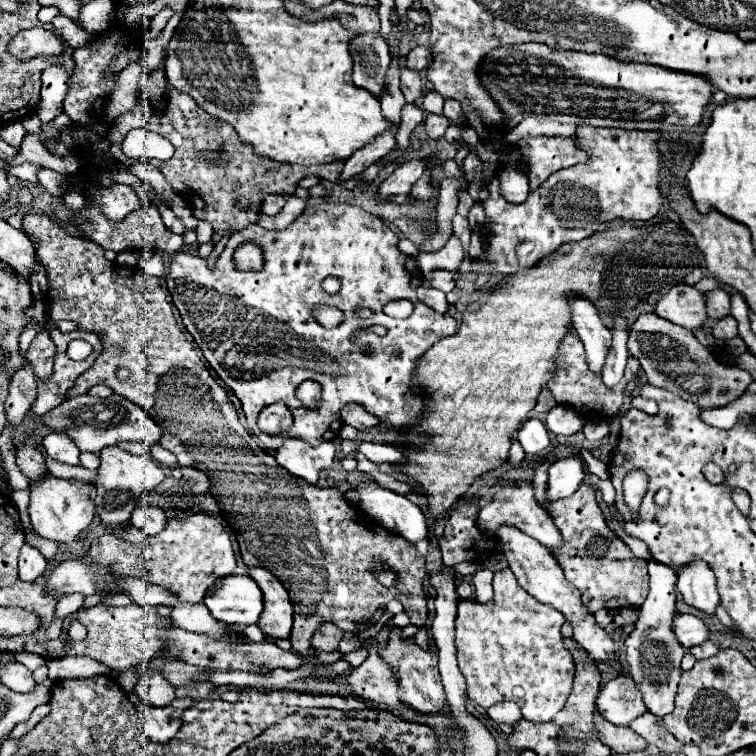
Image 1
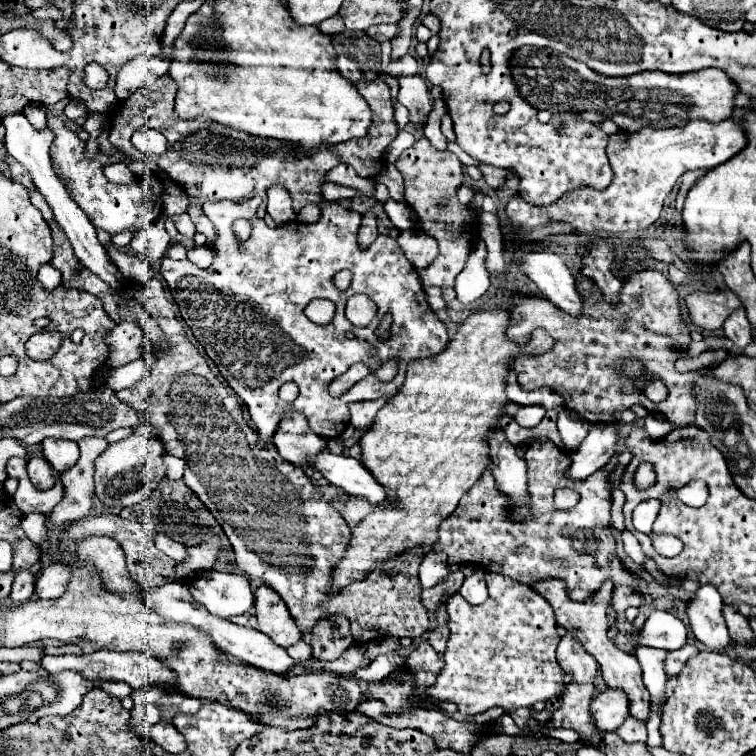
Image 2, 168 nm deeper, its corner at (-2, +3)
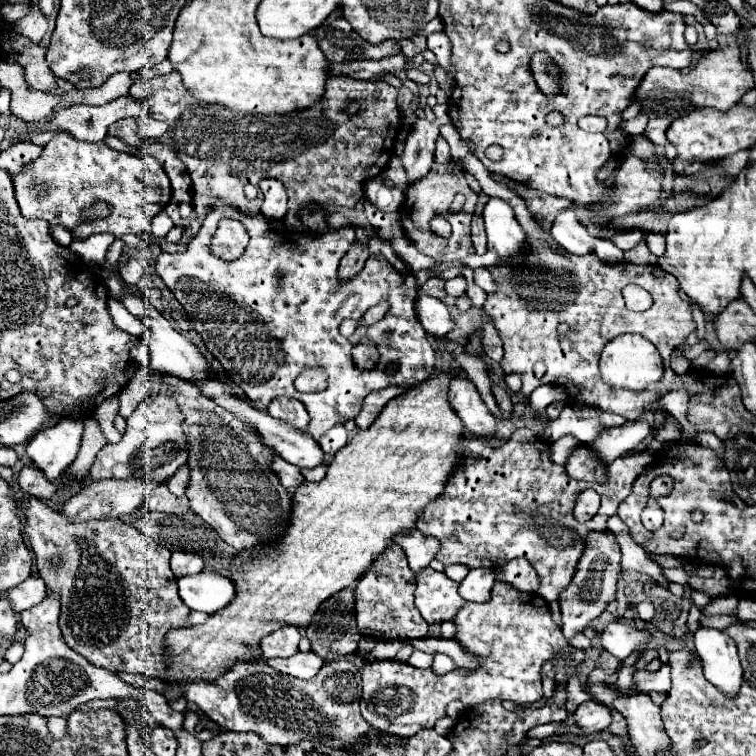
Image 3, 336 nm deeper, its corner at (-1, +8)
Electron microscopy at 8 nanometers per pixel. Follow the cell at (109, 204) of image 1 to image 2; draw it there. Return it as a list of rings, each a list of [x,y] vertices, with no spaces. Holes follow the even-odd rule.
[[[58,116],[50,118],[50,120],[48,120],[48,126],[50,126],[50,128],[54,130],[54,134],[56,134],[56,138],[54,138],[54,142],[52,142],[52,148],[50,148],[52,168],[54,168],[56,176],[64,182],[64,186],[66,186],[66,190],[68,190],[68,196],[84,210],[84,214],[86,214],[88,220],[94,224],[94,228],[100,228],[100,230],[104,230],[104,232],[108,232],[108,234],[118,234],[118,232],[124,232],[124,230],[128,230],[128,232],[134,234],[134,232],[138,232],[138,230],[142,230],[142,228],[148,228],[152,222],[156,222],[156,220],[162,216],[162,198],[160,198],[160,196],[164,194],[164,184],[162,184],[160,176],[158,176],[156,182],[154,182],[154,176],[152,176],[152,180],[146,182],[146,178],[150,178],[150,176],[138,176],[138,174],[134,174],[134,184],[114,184],[114,182],[110,182],[110,180],[104,176],[104,166],[110,166],[110,164],[116,164],[116,162],[128,164],[128,160],[130,160],[128,154],[116,150],[116,156],[104,156],[104,152],[98,152],[96,156],[88,158],[88,156],[86,156],[86,142],[80,140],[72,130],[68,130],[66,124],[64,124]]]

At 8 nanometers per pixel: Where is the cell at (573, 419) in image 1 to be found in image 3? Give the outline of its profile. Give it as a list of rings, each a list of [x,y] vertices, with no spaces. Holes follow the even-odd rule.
[[[565,435],[565,437],[561,437],[561,439],[557,439],[557,441],[551,443],[551,459],[553,459],[555,463],[559,463],[559,465],[565,465],[567,459],[569,459],[569,455],[571,455],[579,445],[581,445],[581,443],[579,443],[573,435]]]

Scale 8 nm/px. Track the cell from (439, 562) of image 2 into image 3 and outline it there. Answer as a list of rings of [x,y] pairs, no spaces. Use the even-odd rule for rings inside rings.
[[[415,531],[415,535],[399,535],[399,539],[395,539],[395,543],[399,543],[403,547],[407,559],[409,559],[409,567],[415,567],[415,573],[419,573],[423,567],[427,567],[435,559],[435,555],[441,547],[441,543],[435,537],[423,535],[421,531]]]

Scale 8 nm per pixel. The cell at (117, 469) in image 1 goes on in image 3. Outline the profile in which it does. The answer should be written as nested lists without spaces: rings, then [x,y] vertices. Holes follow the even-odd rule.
[[[163,385],[157,395],[137,405],[133,415],[127,419],[123,439],[115,445],[105,445],[99,451],[91,467],[91,479],[147,479],[163,483],[177,471],[179,465],[187,461],[187,439],[183,435],[181,423],[183,413],[171,399],[171,389]]]

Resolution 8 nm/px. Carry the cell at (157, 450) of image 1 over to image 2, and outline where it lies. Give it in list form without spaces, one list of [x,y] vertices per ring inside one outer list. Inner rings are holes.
[[[166,454],[164,456],[164,464],[168,468],[168,480],[180,480],[182,474],[184,474],[184,460],[182,458],[176,458],[176,456],[170,456]]]

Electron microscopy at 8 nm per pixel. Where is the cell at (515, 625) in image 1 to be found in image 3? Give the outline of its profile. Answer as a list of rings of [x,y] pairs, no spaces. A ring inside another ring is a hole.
[[[495,581],[491,589],[491,597],[483,603],[471,603],[465,601],[465,605],[457,611],[453,617],[453,623],[457,627],[455,639],[459,641],[461,649],[477,659],[475,669],[461,669],[455,667],[453,671],[445,675],[435,675],[431,669],[417,669],[409,663],[401,661],[375,661],[365,663],[361,667],[361,679],[363,679],[363,697],[361,697],[361,713],[363,719],[379,729],[379,731],[391,731],[399,737],[411,737],[421,729],[431,729],[435,721],[445,717],[445,707],[449,701],[457,699],[467,709],[487,703],[487,701],[513,701],[513,703],[533,703],[543,697],[543,685],[541,685],[541,667],[545,661],[551,659],[583,659],[583,649],[575,649],[569,645],[569,641],[563,637],[561,629],[553,623],[547,601],[541,599],[537,593],[519,591],[509,583]]]

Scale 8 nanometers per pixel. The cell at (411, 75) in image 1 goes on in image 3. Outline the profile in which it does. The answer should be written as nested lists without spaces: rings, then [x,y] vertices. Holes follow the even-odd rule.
[[[417,117],[417,121],[411,125],[409,137],[405,141],[405,149],[399,155],[409,183],[421,179],[431,169],[437,135],[439,135],[437,123],[429,123]]]

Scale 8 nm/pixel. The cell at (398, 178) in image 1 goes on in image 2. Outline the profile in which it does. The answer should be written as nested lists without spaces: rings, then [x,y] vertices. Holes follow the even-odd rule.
[[[366,212],[362,216],[362,226],[360,226],[360,232],[358,232],[358,246],[362,250],[366,250],[378,236],[378,230],[376,230],[376,216],[374,212]]]

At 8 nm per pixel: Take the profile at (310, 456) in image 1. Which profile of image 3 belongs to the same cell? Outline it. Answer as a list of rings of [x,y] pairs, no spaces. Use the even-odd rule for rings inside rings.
[[[291,397],[273,399],[267,413],[269,413],[271,417],[279,419],[279,421],[285,421],[285,423],[297,427],[299,431],[305,431],[305,429],[309,427],[309,415],[307,415],[303,403],[291,399]]]

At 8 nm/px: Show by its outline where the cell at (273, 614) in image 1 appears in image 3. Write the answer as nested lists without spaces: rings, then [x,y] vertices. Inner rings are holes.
[[[287,625],[287,627],[279,627],[277,631],[265,635],[261,639],[261,651],[263,657],[291,657],[297,653],[297,645],[301,639],[301,629],[295,625]]]

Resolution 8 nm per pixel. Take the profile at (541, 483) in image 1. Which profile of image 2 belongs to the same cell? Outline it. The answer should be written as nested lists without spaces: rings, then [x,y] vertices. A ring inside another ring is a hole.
[[[550,440],[530,442],[524,460],[532,496],[528,516],[524,516],[524,520],[512,520],[512,516],[508,516],[508,500],[496,492],[494,476],[486,468],[484,476],[480,476],[480,480],[460,498],[456,512],[440,524],[434,548],[448,554],[448,564],[472,564],[488,572],[500,572],[522,584],[558,578],[566,582],[568,596],[578,602],[588,600],[606,578],[612,578],[614,586],[632,586],[646,592],[646,582],[630,574],[616,558],[616,540],[610,526],[604,524],[610,522],[612,490],[620,484],[624,466],[618,466],[612,472],[598,470],[582,482],[568,480],[564,472],[568,470],[570,458]],[[558,488],[574,488],[580,494],[580,502],[572,510],[558,510],[554,506],[554,490]],[[572,546],[582,546],[582,552]]]

